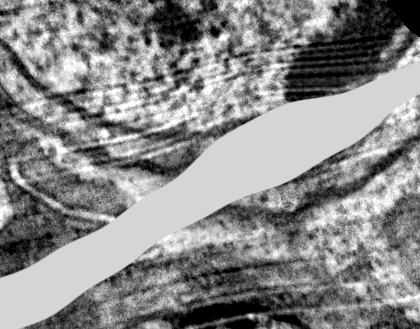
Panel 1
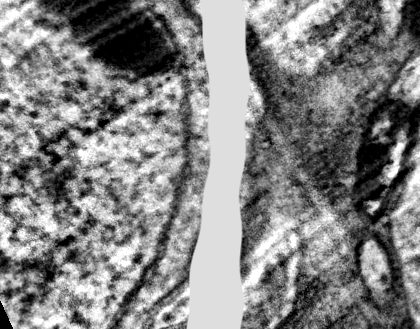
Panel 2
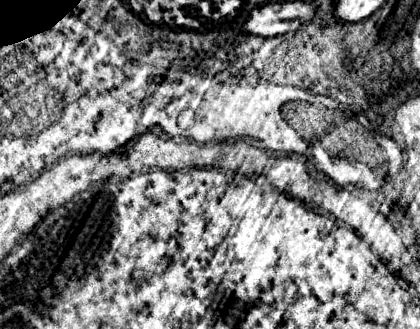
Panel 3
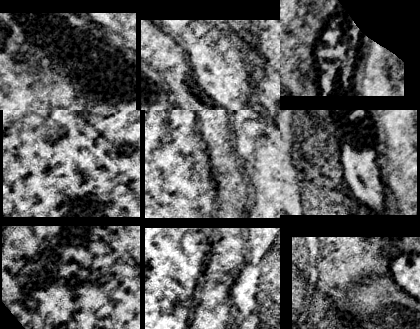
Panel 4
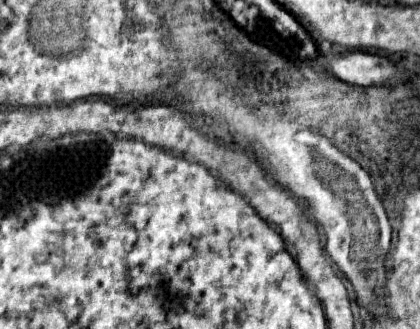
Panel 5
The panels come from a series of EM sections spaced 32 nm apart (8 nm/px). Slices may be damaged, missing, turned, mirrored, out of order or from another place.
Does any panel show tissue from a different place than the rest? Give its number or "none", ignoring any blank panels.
none

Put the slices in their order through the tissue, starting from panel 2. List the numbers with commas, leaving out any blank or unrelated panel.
2, 5, 1, 3, 4

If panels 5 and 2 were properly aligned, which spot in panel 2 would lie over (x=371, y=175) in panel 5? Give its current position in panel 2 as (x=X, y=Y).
(x=291, y=315)

